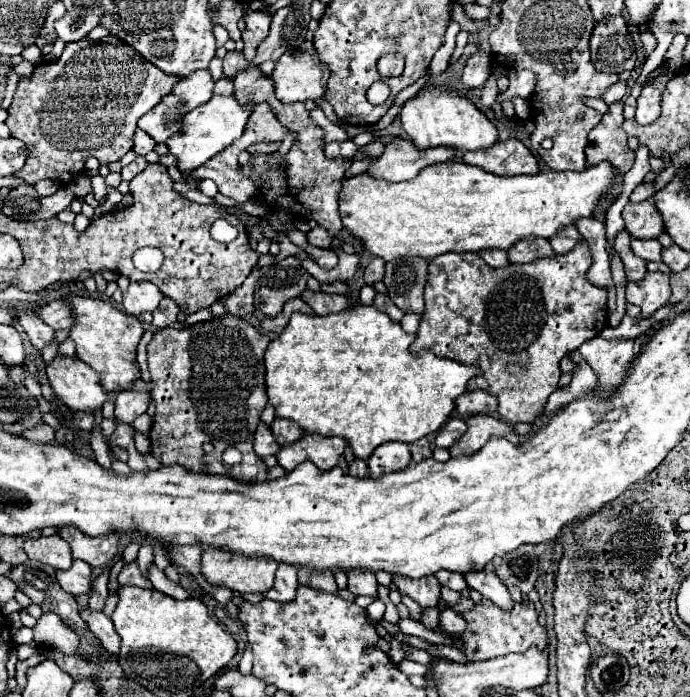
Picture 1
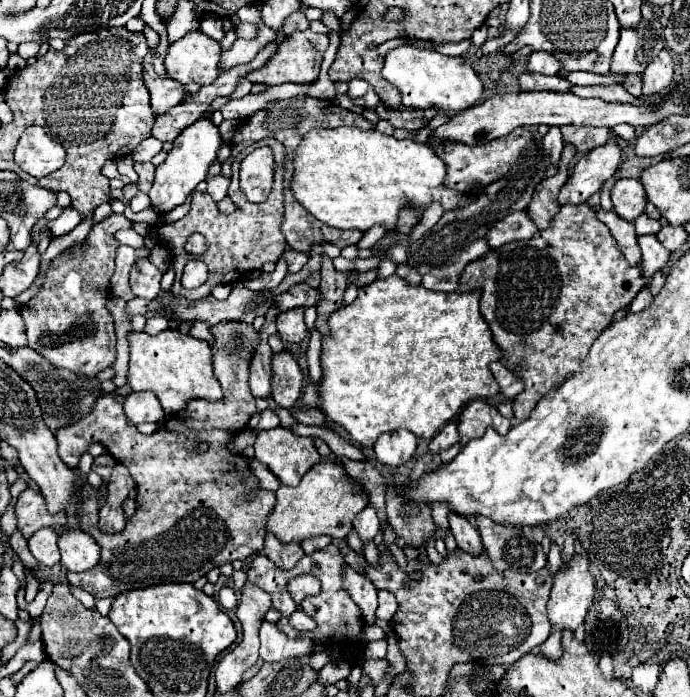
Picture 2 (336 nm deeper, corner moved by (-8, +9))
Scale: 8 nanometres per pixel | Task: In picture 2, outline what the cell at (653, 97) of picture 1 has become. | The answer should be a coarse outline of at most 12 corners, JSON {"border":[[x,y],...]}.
{"border":[[668,50],[642,74],[642,94],[668,88],[674,72]]}

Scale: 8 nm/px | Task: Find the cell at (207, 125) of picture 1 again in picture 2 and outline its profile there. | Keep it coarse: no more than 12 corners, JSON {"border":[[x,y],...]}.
{"border":[[200,118],[174,140],[148,192],[158,214],[206,178],[220,132]]}

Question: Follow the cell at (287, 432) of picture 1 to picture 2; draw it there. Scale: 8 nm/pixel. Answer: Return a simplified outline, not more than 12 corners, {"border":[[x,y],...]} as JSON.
{"border":[[286,350],[272,354],[272,398],[290,408],[302,370]]}

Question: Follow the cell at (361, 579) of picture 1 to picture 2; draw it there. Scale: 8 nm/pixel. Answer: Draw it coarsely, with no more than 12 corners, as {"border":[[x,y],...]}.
{"border":[[372,506],[356,518],[354,528],[362,542],[370,542],[380,532],[380,520]]}

